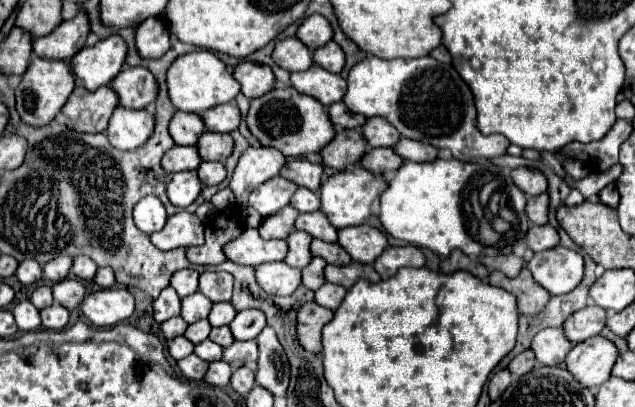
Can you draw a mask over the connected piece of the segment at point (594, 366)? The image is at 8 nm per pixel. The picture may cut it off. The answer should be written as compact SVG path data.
M593 336L579 344L573 344L565 356L567 370L585 386L597 388L611 376L611 368L617 360L617 348L603 336Z

